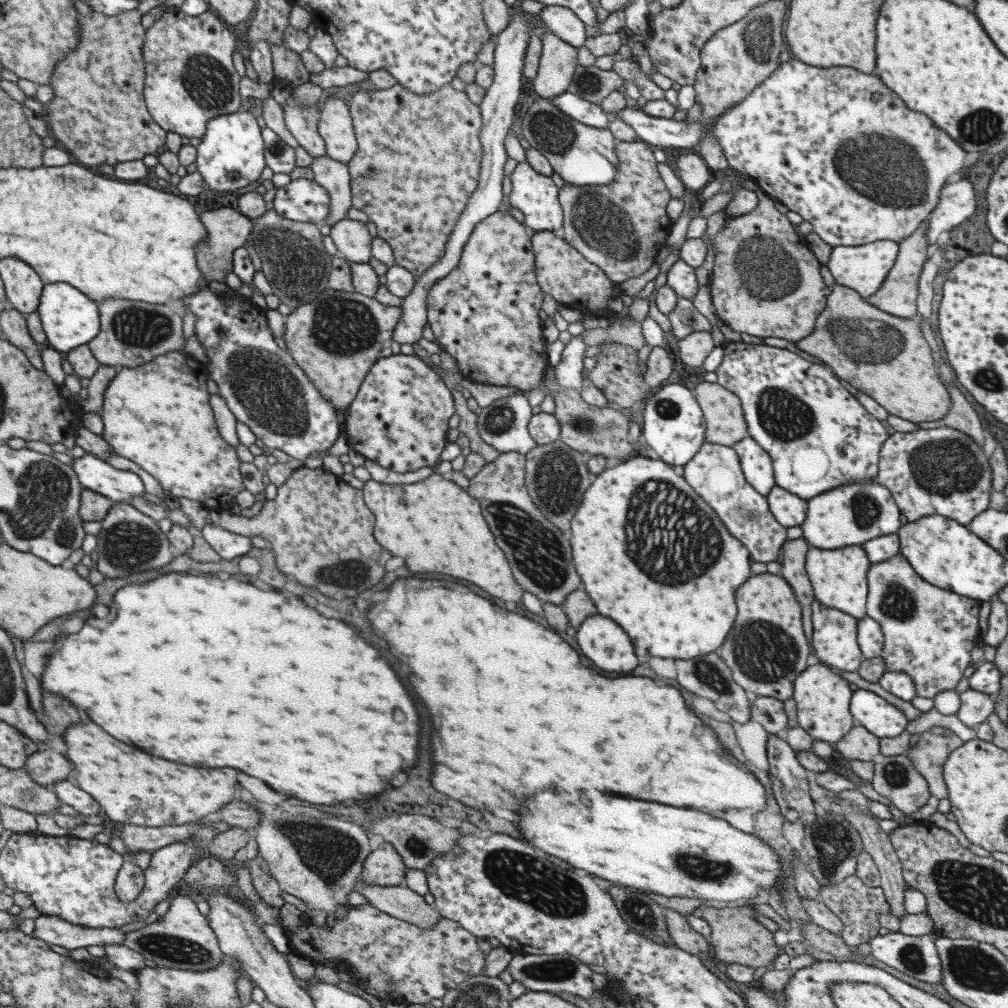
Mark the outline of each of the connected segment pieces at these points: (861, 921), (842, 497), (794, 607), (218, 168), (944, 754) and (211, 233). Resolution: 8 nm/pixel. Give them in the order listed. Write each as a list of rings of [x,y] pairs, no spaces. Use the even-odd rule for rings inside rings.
[[[855,874],[846,876],[836,883],[821,886],[817,900],[839,918],[842,924],[840,932],[842,941],[851,947],[868,942],[870,938],[877,936],[880,927],[878,916],[890,912],[882,888],[865,886]]]
[[[874,479],[844,484],[813,496],[806,501],[805,519],[800,528],[809,547],[830,550],[863,545],[879,536],[894,535],[901,527],[899,514],[890,492]]]
[[[753,574],[735,592],[737,618],[715,654],[729,666],[732,679],[756,696],[783,702],[792,696],[795,677],[805,670],[809,646],[803,635],[802,610],[789,584],[779,575]],[[779,626],[779,628],[777,628]]]
[[[249,112],[220,115],[207,121],[205,132],[196,148],[195,166],[211,190],[233,192],[260,178],[264,164],[264,144],[256,118]]]
[[[932,726],[918,735],[915,745],[905,753],[912,762],[913,768],[926,780],[930,796],[938,800],[947,799],[942,768],[949,754],[962,743],[949,729]]]
[[[220,207],[215,210],[204,211],[198,214],[202,226],[205,227],[206,236],[197,244],[197,256],[194,256],[200,273],[205,280],[223,282],[226,272],[232,270],[233,249],[242,247],[252,230],[250,219],[243,216],[238,210],[231,207]]]

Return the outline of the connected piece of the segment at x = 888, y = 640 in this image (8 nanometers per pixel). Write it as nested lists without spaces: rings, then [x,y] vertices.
[[[903,556],[871,563],[866,572],[865,614],[881,627],[883,649],[879,654],[885,670],[904,672],[915,685],[916,696],[933,698],[943,691],[953,690],[961,676],[972,668],[970,652],[978,643],[977,612],[981,601],[958,596],[950,591],[936,588],[922,580]]]

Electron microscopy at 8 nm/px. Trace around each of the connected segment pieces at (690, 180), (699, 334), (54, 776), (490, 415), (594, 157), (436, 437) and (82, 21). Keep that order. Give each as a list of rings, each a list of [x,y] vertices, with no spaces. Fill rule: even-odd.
[[[693,153],[679,155],[675,159],[675,165],[676,177],[681,181],[684,189],[696,191],[712,179],[712,171],[701,157]]]
[[[697,331],[680,338],[677,343],[679,360],[695,368],[702,366],[705,357],[714,349],[712,334],[707,331]]]
[[[44,747],[30,754],[22,768],[33,782],[48,787],[72,776],[72,764],[61,754]]]
[[[511,393],[505,398],[494,400],[489,406],[483,407],[477,417],[477,432],[483,442],[489,444],[497,452],[518,452],[525,454],[536,447],[536,442],[529,436],[528,420],[532,415],[532,407],[527,403],[526,393]]]
[[[535,97],[528,110],[522,114],[521,136],[529,143],[531,148],[540,152],[551,165],[552,172],[563,180],[567,185],[572,186],[607,186],[615,178],[617,170],[617,157],[613,152],[616,140],[608,129],[593,128],[573,121],[569,116],[561,113],[557,107],[549,103],[549,99]]]
[[[415,355],[378,357],[346,408],[345,434],[348,448],[393,472],[434,468],[446,441],[447,420],[454,413],[451,392]]]
[[[136,8],[127,12],[120,12],[115,16],[105,16],[95,11],[93,11],[92,15],[89,15],[89,17],[80,16],[78,14],[78,27],[80,28],[79,41],[77,41],[77,45],[73,47],[73,51],[67,53],[67,55],[59,60],[57,65],[53,67],[51,79],[49,79],[49,83],[47,84],[53,89],[53,100],[49,101],[49,103],[44,106],[47,115],[47,122],[45,122],[47,130],[49,131],[49,135],[55,138],[57,146],[67,151],[72,156],[73,161],[82,166],[99,166],[102,163],[113,166],[120,162],[141,159],[145,154],[153,154],[159,146],[164,144],[166,132],[160,126],[157,126],[148,114],[142,93],[146,64],[145,60],[143,60],[143,53],[141,53],[143,41],[145,41],[143,27],[139,24],[141,15],[141,12],[137,11]]]

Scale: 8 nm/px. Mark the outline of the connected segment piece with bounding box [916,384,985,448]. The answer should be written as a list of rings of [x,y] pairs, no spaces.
[[[945,384],[945,388],[947,388],[949,398],[951,398],[951,410],[941,420],[917,422],[917,427],[920,429],[931,429],[939,426],[950,426],[969,435],[969,438],[972,438],[982,448],[985,431],[979,424],[977,412],[965,402],[965,398],[955,388],[951,388],[947,384]]]

